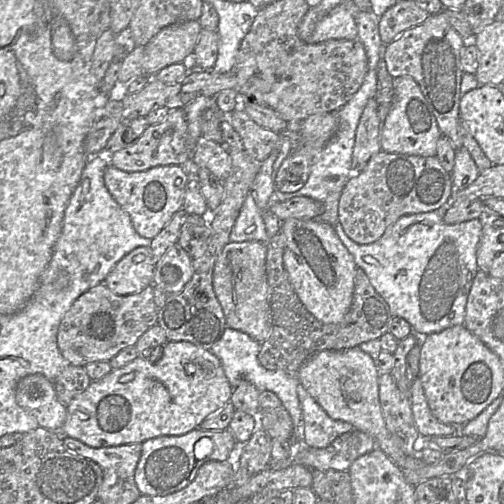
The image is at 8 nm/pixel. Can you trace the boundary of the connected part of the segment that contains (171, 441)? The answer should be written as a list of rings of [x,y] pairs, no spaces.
[[[196,428],[180,436],[159,436],[142,443],[140,461],[135,471],[135,482],[140,493],[144,496],[165,496],[180,491],[190,485],[200,470],[209,461],[228,461],[235,457],[239,445],[229,429],[207,431]]]

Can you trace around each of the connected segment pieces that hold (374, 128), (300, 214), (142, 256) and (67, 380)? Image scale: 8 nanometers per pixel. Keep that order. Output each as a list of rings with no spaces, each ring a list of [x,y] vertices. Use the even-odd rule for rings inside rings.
[[[371,98],[361,114],[356,129],[352,154],[352,174],[359,174],[369,160],[381,150],[377,102],[375,98]]]
[[[296,196],[286,201],[272,202],[269,207],[280,221],[288,219],[308,220],[317,218],[324,211],[320,201],[305,196]]]
[[[150,246],[138,247],[119,260],[101,284],[120,296],[138,294],[152,286],[156,263]]]
[[[68,364],[54,380],[58,400],[67,407],[77,395],[89,387],[91,382],[84,367]]]

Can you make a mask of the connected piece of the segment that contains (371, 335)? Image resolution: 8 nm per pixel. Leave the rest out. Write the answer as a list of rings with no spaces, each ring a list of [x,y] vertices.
[[[281,230],[267,243],[265,271],[269,289],[272,329],[267,340],[261,342],[258,360],[268,370],[283,370],[297,375],[301,365],[312,355],[323,350],[344,350],[359,347],[362,343],[380,339],[389,331],[393,316],[386,301],[371,285],[363,270],[357,267],[350,309],[336,324],[317,320],[295,293],[283,264],[286,238]]]

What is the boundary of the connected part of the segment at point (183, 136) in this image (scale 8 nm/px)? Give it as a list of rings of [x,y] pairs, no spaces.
[[[183,108],[170,109],[166,119],[160,124],[150,125],[133,143],[112,152],[110,164],[125,172],[145,171],[157,166],[183,165],[192,160],[191,140],[187,132],[187,122]]]

